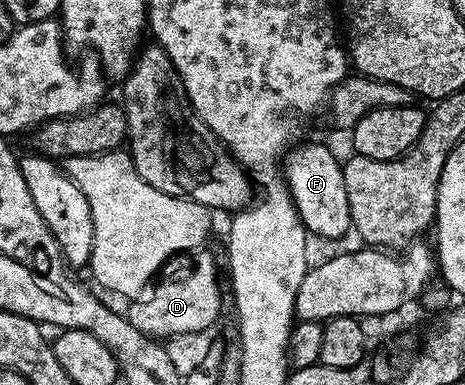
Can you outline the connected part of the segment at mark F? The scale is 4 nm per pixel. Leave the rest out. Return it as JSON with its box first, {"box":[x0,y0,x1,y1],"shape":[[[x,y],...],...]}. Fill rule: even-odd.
{"box":[281,144,352,240],"shape":[[[302,144],[292,147],[285,157],[281,168],[285,187],[303,219],[303,227],[312,237],[339,240],[346,232],[352,231],[349,198],[340,157],[335,157],[323,144]]]}

